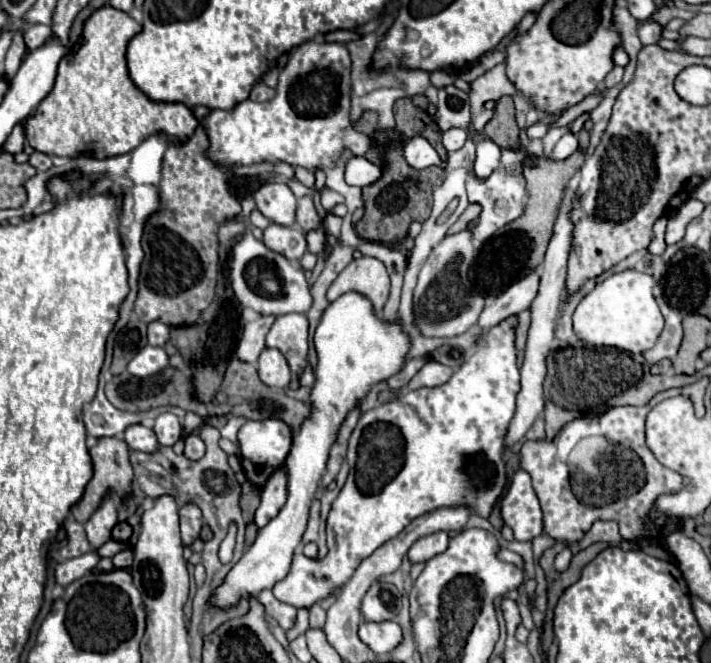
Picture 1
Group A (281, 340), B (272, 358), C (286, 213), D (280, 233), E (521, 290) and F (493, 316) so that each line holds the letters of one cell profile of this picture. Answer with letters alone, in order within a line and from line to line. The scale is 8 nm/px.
A
B
C
D
E F

